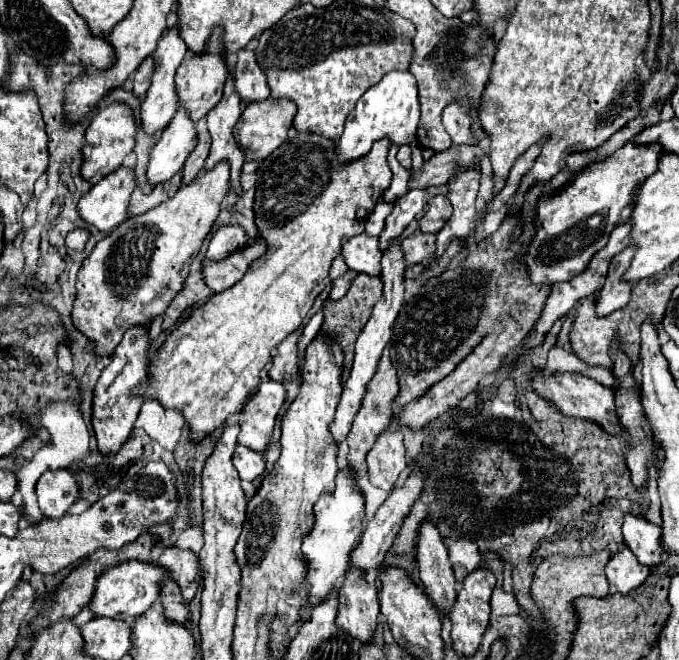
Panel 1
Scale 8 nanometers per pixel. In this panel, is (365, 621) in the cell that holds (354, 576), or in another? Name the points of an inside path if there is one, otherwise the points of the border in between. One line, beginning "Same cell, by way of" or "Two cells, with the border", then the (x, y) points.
Same cell, by way of (358, 617)

